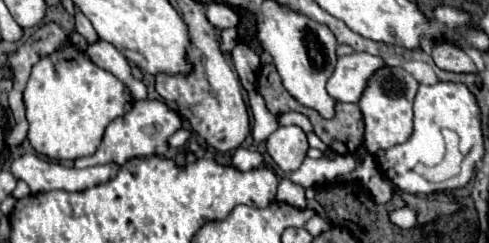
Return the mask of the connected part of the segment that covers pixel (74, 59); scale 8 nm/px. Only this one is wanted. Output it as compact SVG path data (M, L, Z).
M66 42L62 48L42 56L32 66L24 90L24 106L32 148L52 160L76 160L94 154L102 142L106 126L130 110L132 96L114 74L98 68L90 62L86 52Z

